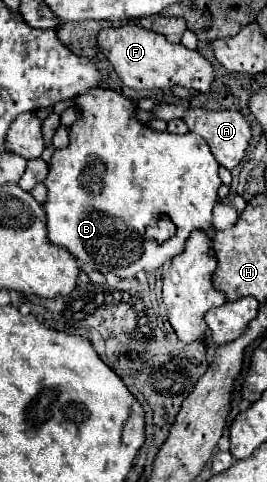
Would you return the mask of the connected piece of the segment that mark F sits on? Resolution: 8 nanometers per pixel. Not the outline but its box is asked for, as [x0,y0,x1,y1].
[98,25,214,91]

